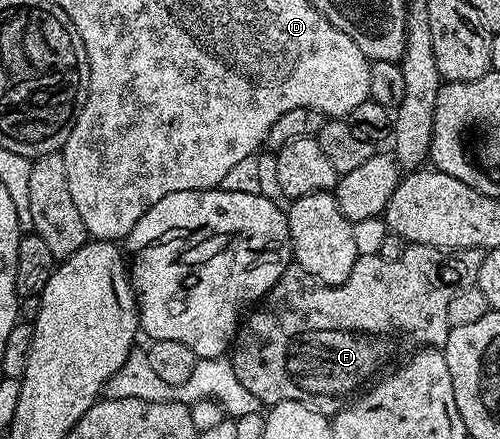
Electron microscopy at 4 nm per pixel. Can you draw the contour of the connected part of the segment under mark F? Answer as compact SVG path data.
M418 242L406 245L405 251L397 260L385 260L379 254L360 255L355 268L351 268L351 276L347 276L347 280L338 286L324 286L323 283L311 277L302 266L290 264L283 272L283 276L279 276L277 283L265 293L265 297L261 299L256 309L242 321L237 331L236 339L231 347L231 361L235 368L235 376L239 376L239 384L243 384L243 388L247 388L247 392L251 392L251 396L255 396L258 403L264 404L266 407L274 406L280 402L302 402L308 406L316 407L326 415L338 414L349 405L351 400L358 397L362 388L368 387L382 373L380 370L388 362L394 361L393 363L396 363L398 361L396 358L400 354L406 353L405 355L408 355L410 352L426 348L444 347L451 329L447 308L451 304L451 299L454 298L455 292L474 285L478 265L479 258L476 253L440 250L437 246L428 246Z

